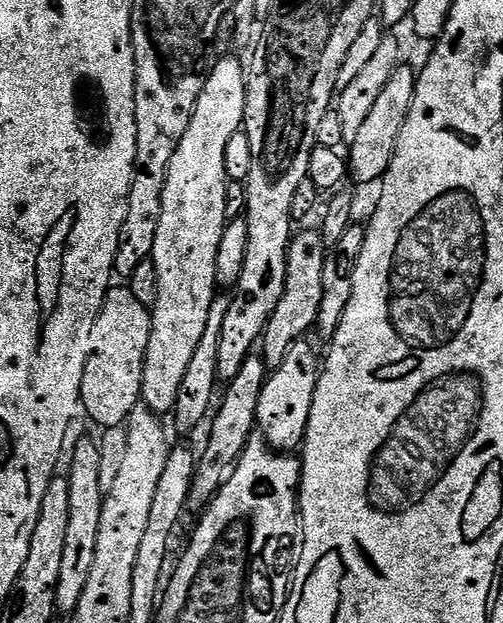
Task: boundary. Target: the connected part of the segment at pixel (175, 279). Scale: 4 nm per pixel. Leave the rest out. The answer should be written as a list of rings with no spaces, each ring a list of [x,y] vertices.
[[[235,57],[219,59],[211,64],[204,88],[198,97],[194,117],[190,117],[190,129],[170,161],[166,177],[166,189],[162,193],[162,221],[158,221],[158,237],[154,237],[151,261],[158,269],[158,301],[150,309],[152,332],[144,358],[144,384],[140,390],[143,406],[157,413],[171,412],[178,401],[178,388],[182,377],[194,358],[194,349],[206,333],[206,321],[210,317],[210,305],[216,299],[218,288],[214,277],[214,257],[218,257],[218,241],[222,241],[226,222],[226,187],[229,181],[226,171],[226,145],[234,133],[244,126],[244,110],[248,96],[246,67]]]

